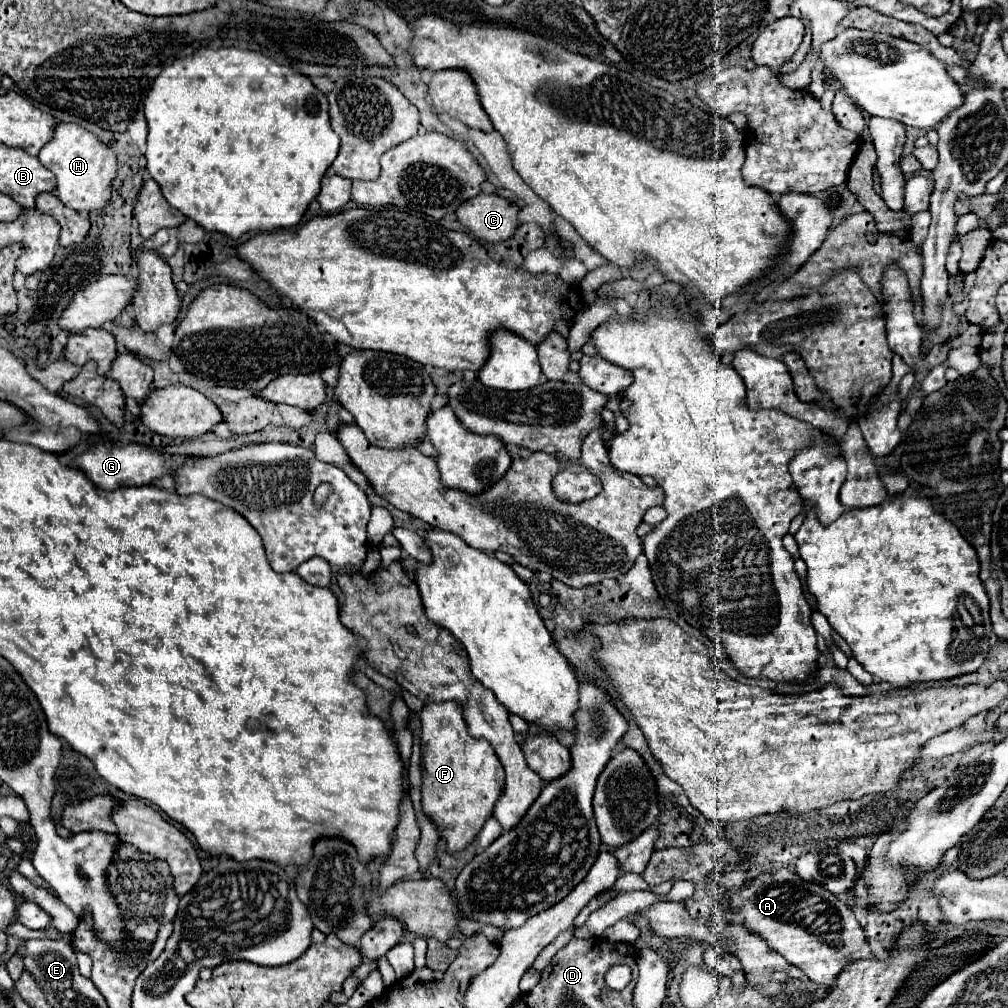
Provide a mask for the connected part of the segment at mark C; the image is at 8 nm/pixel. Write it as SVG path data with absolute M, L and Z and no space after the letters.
M479 194L463 202L457 210L459 222L483 242L505 242L517 226L519 206L497 194Z

